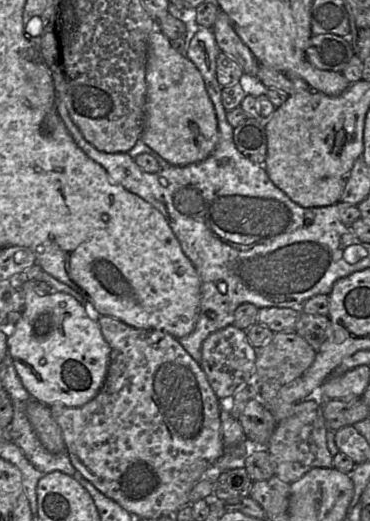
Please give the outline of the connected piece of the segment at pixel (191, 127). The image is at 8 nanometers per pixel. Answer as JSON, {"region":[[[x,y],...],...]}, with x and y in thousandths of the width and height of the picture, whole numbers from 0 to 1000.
{"region":[[[427,56],[397,75],[392,157],[389,242],[378,267],[468,319],[541,311],[568,299],[589,273],[589,236],[546,146],[514,115],[462,90],[459,77]]]}

